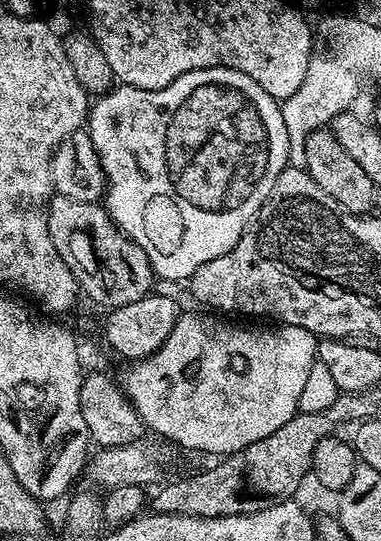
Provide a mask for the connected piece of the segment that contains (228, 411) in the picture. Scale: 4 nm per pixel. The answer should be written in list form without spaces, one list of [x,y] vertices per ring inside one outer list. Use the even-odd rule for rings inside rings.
[[[199,311],[203,313],[180,312],[179,318],[175,320],[173,331],[169,331],[169,337],[161,343],[155,353],[150,353],[147,357],[140,357],[132,360],[131,365],[123,373],[123,385],[121,381],[121,392],[130,401],[132,408],[139,414],[140,422],[146,424],[159,437],[164,437],[167,441],[172,441],[175,445],[180,445],[183,449],[199,450],[209,453],[212,457],[224,457],[230,453],[236,453],[243,447],[249,447],[249,443],[257,443],[257,439],[265,439],[265,435],[273,435],[277,427],[285,427],[289,419],[293,419],[299,412],[299,400],[301,390],[305,383],[305,378],[309,376],[309,367],[317,360],[317,355],[311,352],[311,341],[316,338],[314,333],[305,331],[305,327],[296,325],[276,324],[275,329],[250,329],[247,325],[234,325],[234,320],[224,319],[211,311]]]

